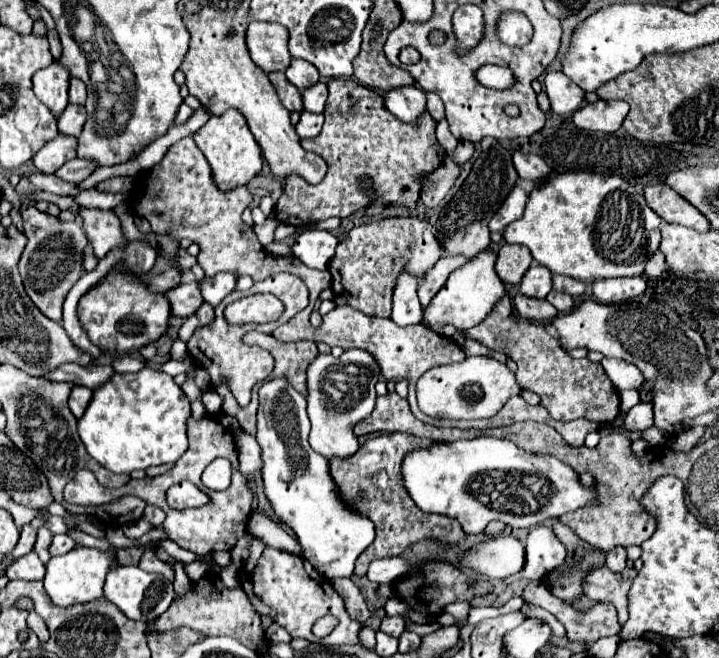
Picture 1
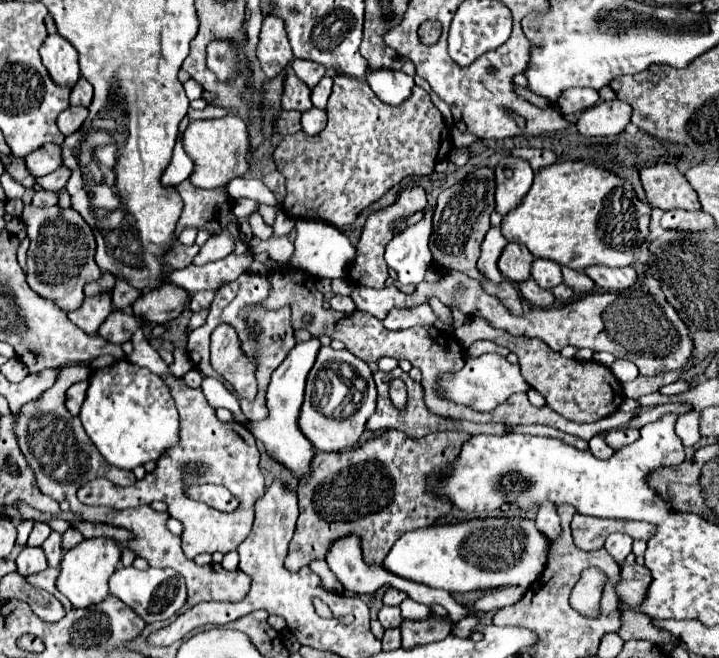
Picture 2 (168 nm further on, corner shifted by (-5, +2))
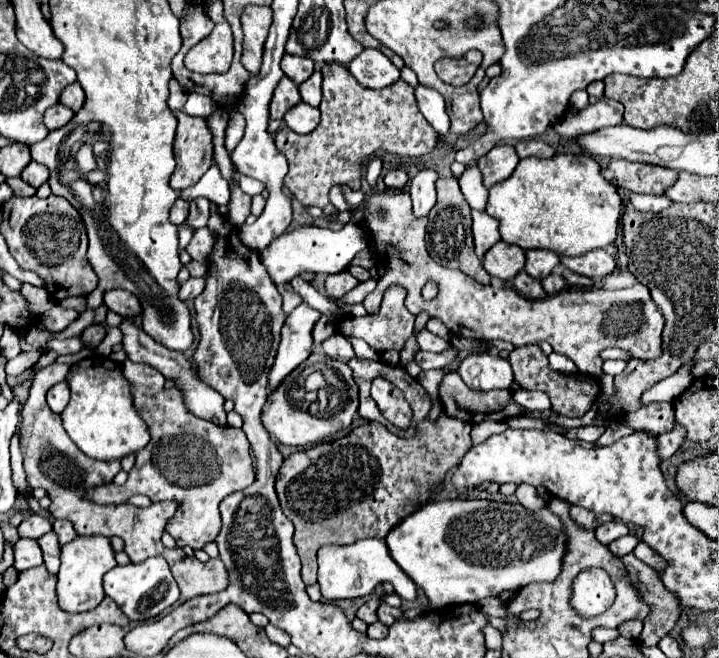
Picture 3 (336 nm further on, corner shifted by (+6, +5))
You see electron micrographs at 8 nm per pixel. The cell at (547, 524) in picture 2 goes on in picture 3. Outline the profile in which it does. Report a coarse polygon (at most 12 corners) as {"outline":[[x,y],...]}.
{"outline":[[516,484],[516,500],[536,510],[546,504],[530,484]]}

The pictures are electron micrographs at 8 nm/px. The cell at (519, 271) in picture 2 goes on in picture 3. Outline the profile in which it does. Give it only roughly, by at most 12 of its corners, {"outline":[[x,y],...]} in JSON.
{"outline":[[504,240],[482,260],[484,270],[512,280],[524,268],[524,250]]}

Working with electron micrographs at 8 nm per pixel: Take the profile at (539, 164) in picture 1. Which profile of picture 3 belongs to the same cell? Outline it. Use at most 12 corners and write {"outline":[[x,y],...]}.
{"outline":[[520,140],[516,152],[520,158],[550,158],[556,154],[542,140]]}

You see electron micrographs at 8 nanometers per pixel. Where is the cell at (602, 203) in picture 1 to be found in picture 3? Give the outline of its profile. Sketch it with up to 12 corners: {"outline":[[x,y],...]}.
{"outline":[[592,156],[524,158],[486,212],[524,250],[588,278],[622,200]]}

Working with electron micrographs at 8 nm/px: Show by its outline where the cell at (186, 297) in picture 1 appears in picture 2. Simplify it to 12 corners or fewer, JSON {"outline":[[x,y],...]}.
{"outline":[[161,283],[133,303],[149,323],[169,323],[191,303],[173,283]]}

